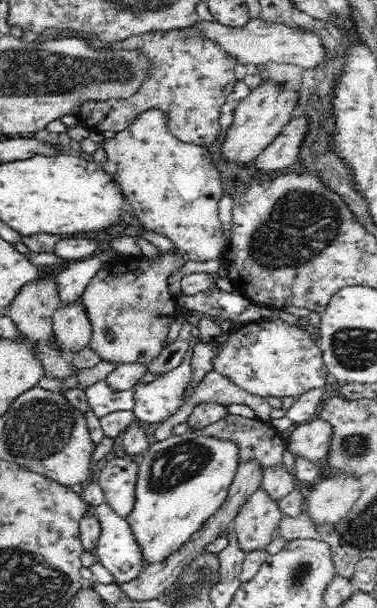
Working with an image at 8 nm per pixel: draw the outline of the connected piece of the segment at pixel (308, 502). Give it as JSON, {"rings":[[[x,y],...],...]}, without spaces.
{"rings":[[[342,471],[332,477],[324,475],[305,498],[304,511],[315,524],[337,524],[351,512],[361,491],[359,476]]]}

